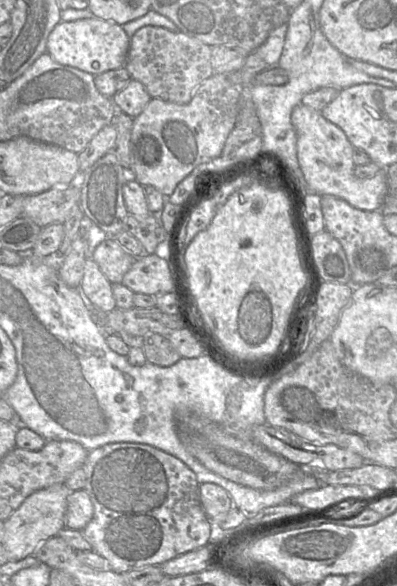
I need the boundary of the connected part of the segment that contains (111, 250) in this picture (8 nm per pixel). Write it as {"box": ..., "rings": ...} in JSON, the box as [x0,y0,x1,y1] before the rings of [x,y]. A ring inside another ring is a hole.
{"box":[94,237,135,283],"rings":[[[108,237],[94,250],[94,260],[111,283],[122,283],[123,276],[130,269],[135,257],[124,249],[115,237]]]}

